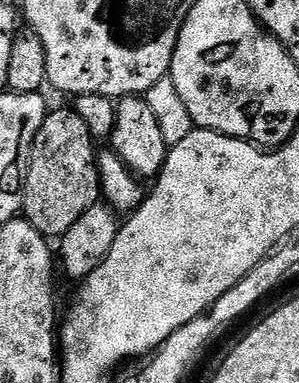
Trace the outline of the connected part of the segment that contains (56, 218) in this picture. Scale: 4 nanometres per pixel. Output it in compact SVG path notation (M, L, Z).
M75 108L53 109L46 120L42 120L42 128L38 128L38 136L34 136L28 157L28 171L24 174L22 214L45 238L59 240L74 228L74 223L85 212L90 212L90 208L101 201L97 157L97 143Z

